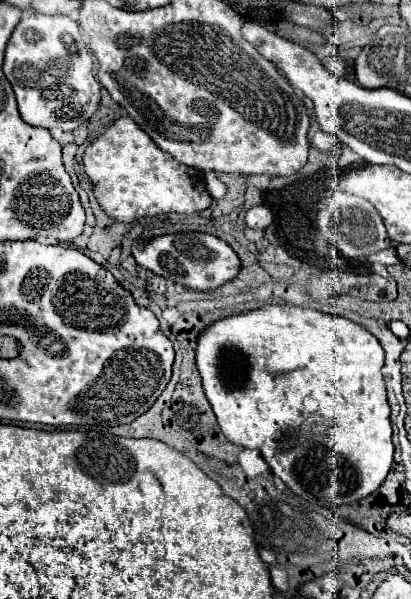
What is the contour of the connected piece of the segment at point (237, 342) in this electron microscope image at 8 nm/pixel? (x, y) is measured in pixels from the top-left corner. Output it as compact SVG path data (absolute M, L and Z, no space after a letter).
M269 303L265 307L245 311L245 313L235 313L229 317L221 317L213 323L209 323L203 331L197 335L197 347L195 347L195 363L197 371L203 381L205 395L213 407L213 413L217 417L217 423L223 431L223 435L241 447L247 449L257 449L265 461L269 463L271 471L299 497L303 497L309 503L323 505L323 507L333 507L333 501L337 505L347 505L353 501L359 501L373 491L377 491L387 477L391 465L393 465L393 443L391 443L391 423L389 423L389 403L387 403L387 393L385 393L385 383L381 375L383 367L383 347L367 329L361 325L355 325L349 319L335 317L331 313L321 313L309 307L299 307L299 305L277 305Z

